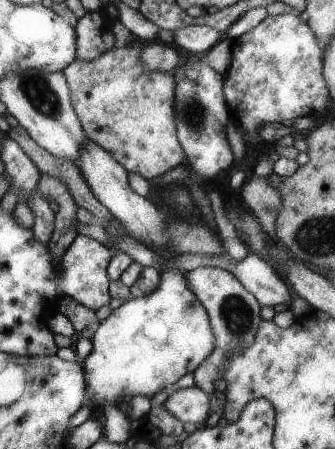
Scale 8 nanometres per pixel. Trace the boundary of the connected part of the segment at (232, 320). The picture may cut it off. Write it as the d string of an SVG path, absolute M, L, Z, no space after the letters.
M198 266L189 272L182 273L187 284L208 311L209 326L213 330L213 349L198 367L192 372L193 385L202 387L208 395L214 392L214 381L221 379L227 360L253 342L258 324L261 322L261 305L256 298L229 271L212 266Z

